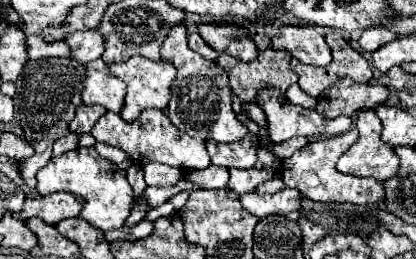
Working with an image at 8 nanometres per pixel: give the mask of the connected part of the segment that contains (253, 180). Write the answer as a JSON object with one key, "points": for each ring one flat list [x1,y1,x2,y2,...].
{"points":[[280,160,272,166,272,168,250,168,250,170,242,170,242,168,230,168,230,182,228,182,228,188,232,192,236,192,238,196,242,196,244,192,252,192,258,184,270,180,270,178,280,178,280,170,282,170,282,164]]}

